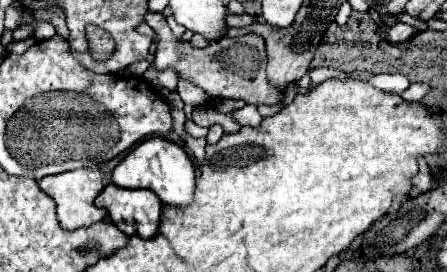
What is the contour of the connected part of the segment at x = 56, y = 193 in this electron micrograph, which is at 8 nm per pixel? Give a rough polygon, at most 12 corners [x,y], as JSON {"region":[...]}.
{"region":[[96,167],[44,177],[60,227],[90,227],[108,215],[94,205],[104,189]]}

